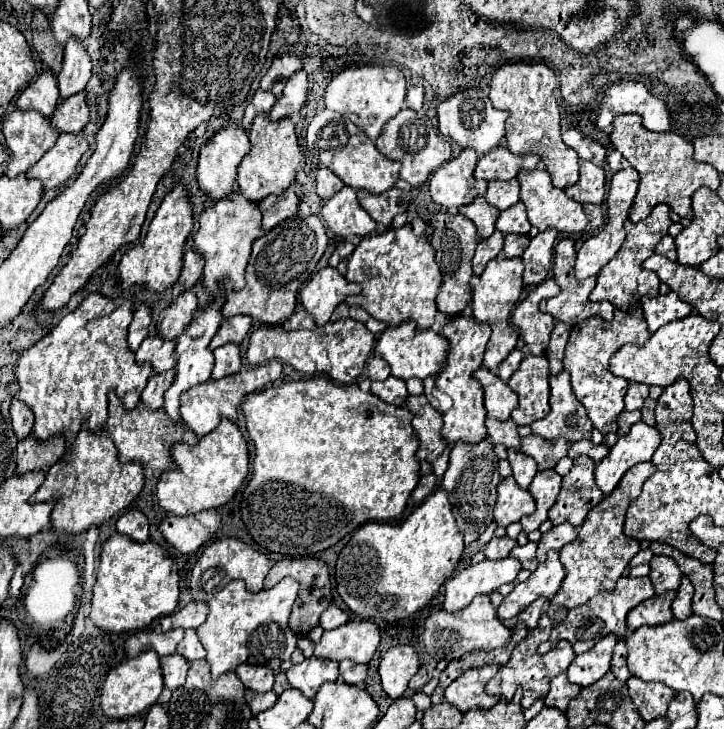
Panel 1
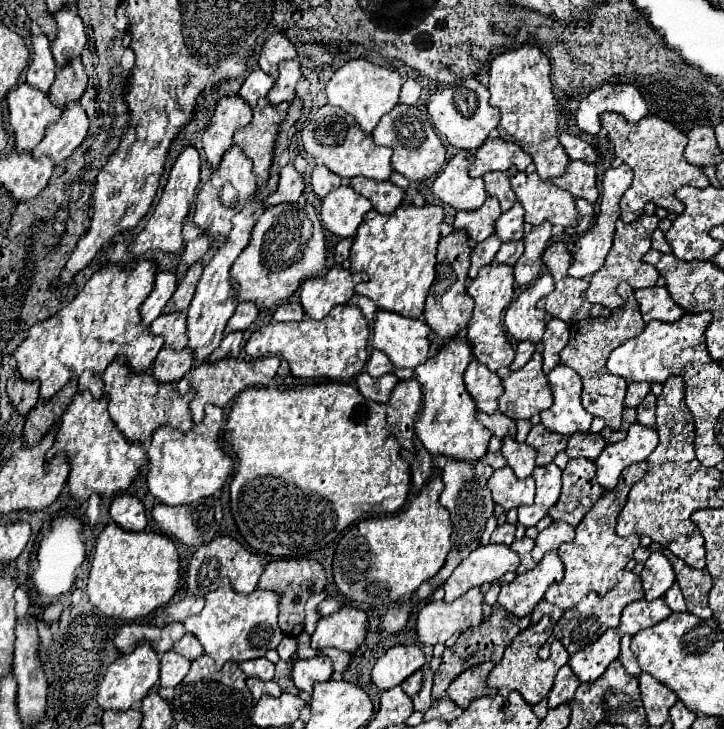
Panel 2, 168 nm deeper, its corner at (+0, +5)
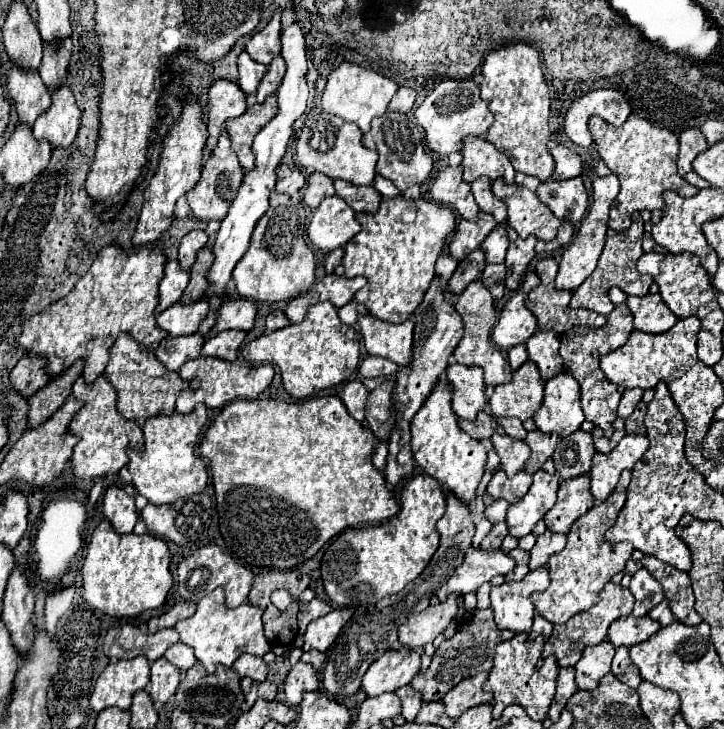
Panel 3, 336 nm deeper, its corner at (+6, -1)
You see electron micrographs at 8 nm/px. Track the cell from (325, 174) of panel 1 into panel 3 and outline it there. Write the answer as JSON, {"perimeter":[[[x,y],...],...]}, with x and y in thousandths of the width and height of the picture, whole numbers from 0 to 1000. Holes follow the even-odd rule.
{"perimeter":[[[430,239],[424,258],[421,258],[421,266],[419,266],[419,274],[427,285],[438,285],[446,272],[460,269],[460,266],[463,266],[463,258],[460,258],[460,247],[454,241]]]}

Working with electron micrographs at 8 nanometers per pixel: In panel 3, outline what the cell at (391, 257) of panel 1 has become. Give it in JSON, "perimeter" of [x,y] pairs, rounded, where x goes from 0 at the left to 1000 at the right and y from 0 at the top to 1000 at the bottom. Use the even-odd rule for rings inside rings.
{"perimeter":[[[546,269],[546,272],[529,272],[526,280],[523,280],[523,288],[518,294],[496,291],[493,302],[499,307],[499,318],[490,321],[477,335],[477,351],[474,351],[474,365],[479,381],[492,379],[507,381],[507,392],[501,392],[490,403],[490,412],[496,417],[501,417],[510,425],[512,433],[532,439],[532,442],[554,444],[581,417],[581,409],[584,409],[587,398],[593,395],[593,390],[601,379],[601,357],[606,354],[617,324],[626,321],[626,316],[628,316],[628,294],[626,294],[623,285],[609,283],[609,280],[590,274],[584,269],[573,272],[573,274]]]}

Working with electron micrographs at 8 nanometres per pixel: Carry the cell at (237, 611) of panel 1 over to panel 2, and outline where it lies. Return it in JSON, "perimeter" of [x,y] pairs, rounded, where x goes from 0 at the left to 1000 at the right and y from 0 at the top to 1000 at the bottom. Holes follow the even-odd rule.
{"perimeter":[[[308,796],[305,804],[283,818],[283,834],[278,842],[258,848],[253,856],[258,867],[269,870],[283,897],[297,905],[300,914],[311,908],[338,908],[363,903],[369,892],[383,892],[394,870],[383,856],[385,842],[385,812],[355,807],[347,815],[333,815],[319,807],[316,796]]]}

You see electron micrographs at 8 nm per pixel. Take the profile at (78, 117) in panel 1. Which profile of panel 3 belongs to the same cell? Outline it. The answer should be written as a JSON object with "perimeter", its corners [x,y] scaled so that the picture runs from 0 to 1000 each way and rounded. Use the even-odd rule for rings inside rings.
{"perimeter":[[[87,52],[84,58],[59,58],[59,82],[54,102],[65,121],[79,121],[93,107],[93,88],[98,80],[98,55]]]}

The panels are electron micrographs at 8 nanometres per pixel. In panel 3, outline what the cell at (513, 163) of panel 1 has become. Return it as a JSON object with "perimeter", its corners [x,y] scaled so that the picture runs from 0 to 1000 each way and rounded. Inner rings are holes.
{"perimeter":[[[659,187],[640,189],[637,195],[640,195],[637,228],[640,228],[642,250],[651,252],[662,241],[675,241],[678,247],[695,244],[695,250],[700,250],[700,252],[711,250],[711,233],[709,233],[703,217],[698,211],[692,211],[681,198],[675,198],[667,189],[659,189]]]}

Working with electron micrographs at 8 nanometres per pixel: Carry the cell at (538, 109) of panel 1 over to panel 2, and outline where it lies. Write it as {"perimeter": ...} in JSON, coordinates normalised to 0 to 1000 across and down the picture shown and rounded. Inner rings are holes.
{"perimeter":[[[725,60],[717,69],[689,74],[675,93],[678,143],[692,151],[692,167],[686,173],[689,187],[731,209],[742,228],[742,239],[750,247],[775,241],[789,222],[769,192],[769,154],[758,99],[758,80],[739,60]]]}

